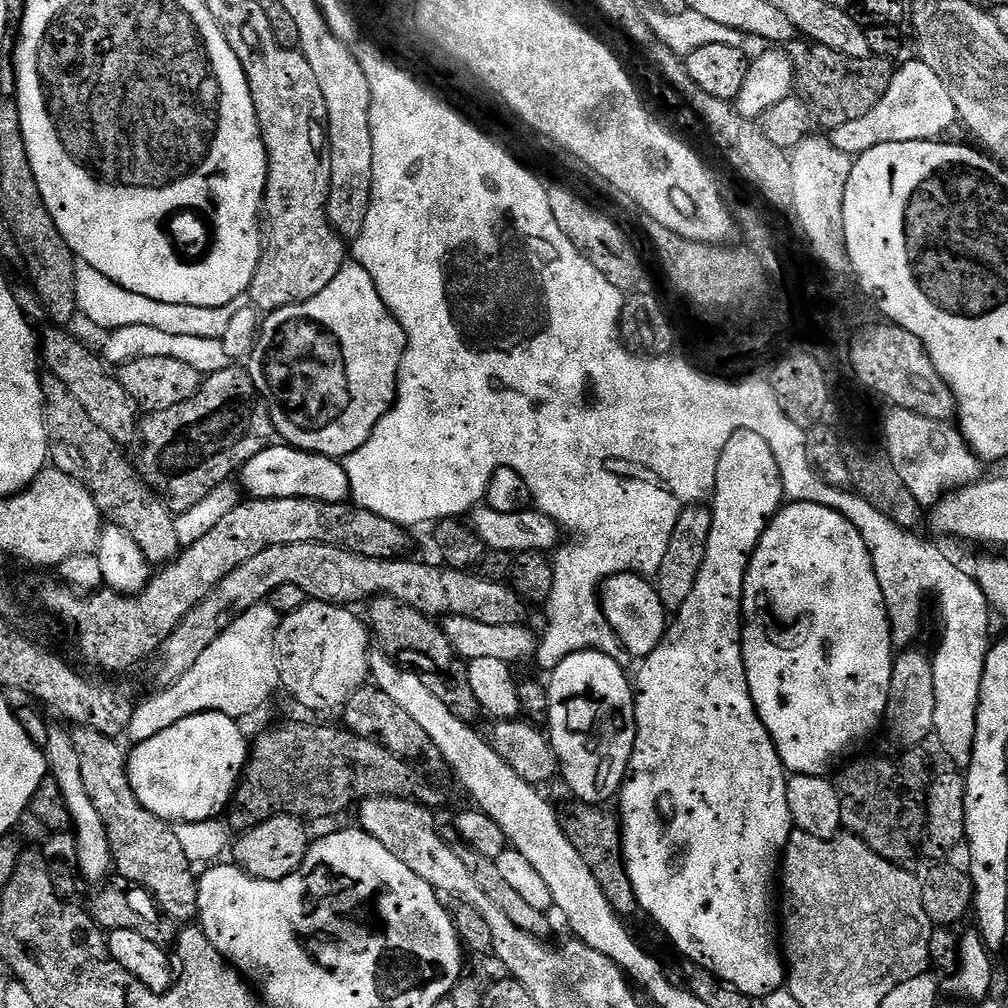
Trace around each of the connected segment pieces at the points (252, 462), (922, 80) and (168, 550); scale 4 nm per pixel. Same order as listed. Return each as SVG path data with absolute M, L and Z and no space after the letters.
M283 442L273 443L271 448L254 454L239 469L238 480L244 483L243 491L253 500L270 498L306 498L307 500L325 500L339 504L349 499L348 475L343 463L330 456L319 456L313 452L304 452L301 448L291 447Z
M913 58L893 71L886 94L882 94L870 114L862 114L854 122L842 122L842 126L831 129L830 139L838 150L855 158L866 150L874 150L874 146L886 146L886 142L940 140L943 132L950 131L955 124L958 117L954 98L950 98L945 83L921 59Z
M51 374L41 375L40 385L44 395L44 425L48 428L48 458L51 467L70 474L94 498L103 519L117 524L146 554L149 565L163 566L175 560L182 551L176 537L176 522L167 503L149 488L140 475L137 465L124 457L125 449L106 434L82 410L82 402L66 390L62 382Z

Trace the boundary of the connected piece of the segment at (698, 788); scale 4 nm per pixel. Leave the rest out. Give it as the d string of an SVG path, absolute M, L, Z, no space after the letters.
M738 430L730 438L730 442L726 443L718 460L716 487L712 489L710 497L712 510L710 538L706 542L706 556L702 558L702 570L698 570L694 590L690 590L690 598L686 598L686 602L682 602L680 609L674 613L674 619L669 623L662 642L649 656L643 657L641 664L644 665L641 666L640 673L634 676L636 737L632 757L628 763L628 775L624 777L624 785L620 787L618 793L618 801L620 800L618 819L622 825L624 838L624 861L630 874L630 882L634 886L637 905L672 939L673 946L685 956L683 958L685 961L702 967L707 972L715 973L737 992L761 998L783 989L786 984L786 964L782 959L781 945L778 943L778 916L774 911L774 900L772 904L772 887L775 884L777 887L778 869L781 867L784 848L788 844L794 825L790 805L786 800L790 776L780 761L778 750L752 701L742 658L740 629L744 610L744 575L748 563L758 546L760 535L768 529L768 523L774 519L784 503L780 467L770 446L766 446L766 438L761 438L754 430Z

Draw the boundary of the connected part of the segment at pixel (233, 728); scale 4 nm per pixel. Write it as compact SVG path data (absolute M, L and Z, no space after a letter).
M199 712L182 718L182 722L162 730L162 734L154 734L154 738L135 745L128 756L128 777L138 802L158 818L169 822L200 823L219 817L232 803L232 794L248 763L250 744L247 739L244 741L244 732L236 724L239 723L224 712Z

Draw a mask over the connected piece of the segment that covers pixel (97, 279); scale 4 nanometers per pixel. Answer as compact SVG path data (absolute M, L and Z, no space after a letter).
M77 263L74 270L74 286L76 287L76 306L79 315L85 316L94 327L104 328L103 330L121 328L122 326L154 326L154 330L162 330L165 334L219 340L227 337L227 332L231 330L232 323L236 320L237 305L235 303L211 308L210 306L186 306L174 302L154 302L154 298L145 298L143 294L134 294L134 290L126 290L122 286L110 282L110 278L106 278L106 274L98 274L98 270L94 270L94 266L89 264Z

